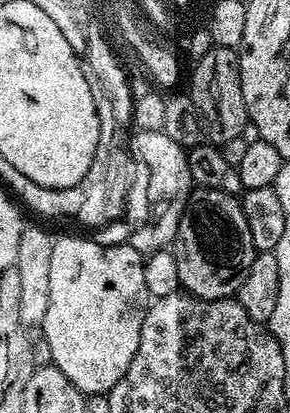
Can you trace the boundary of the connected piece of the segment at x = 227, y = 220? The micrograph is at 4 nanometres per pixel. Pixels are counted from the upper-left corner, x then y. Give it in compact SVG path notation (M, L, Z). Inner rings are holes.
M203 187L190 192L172 250L178 257L182 287L196 299L231 298L256 254L241 202L233 195Z

